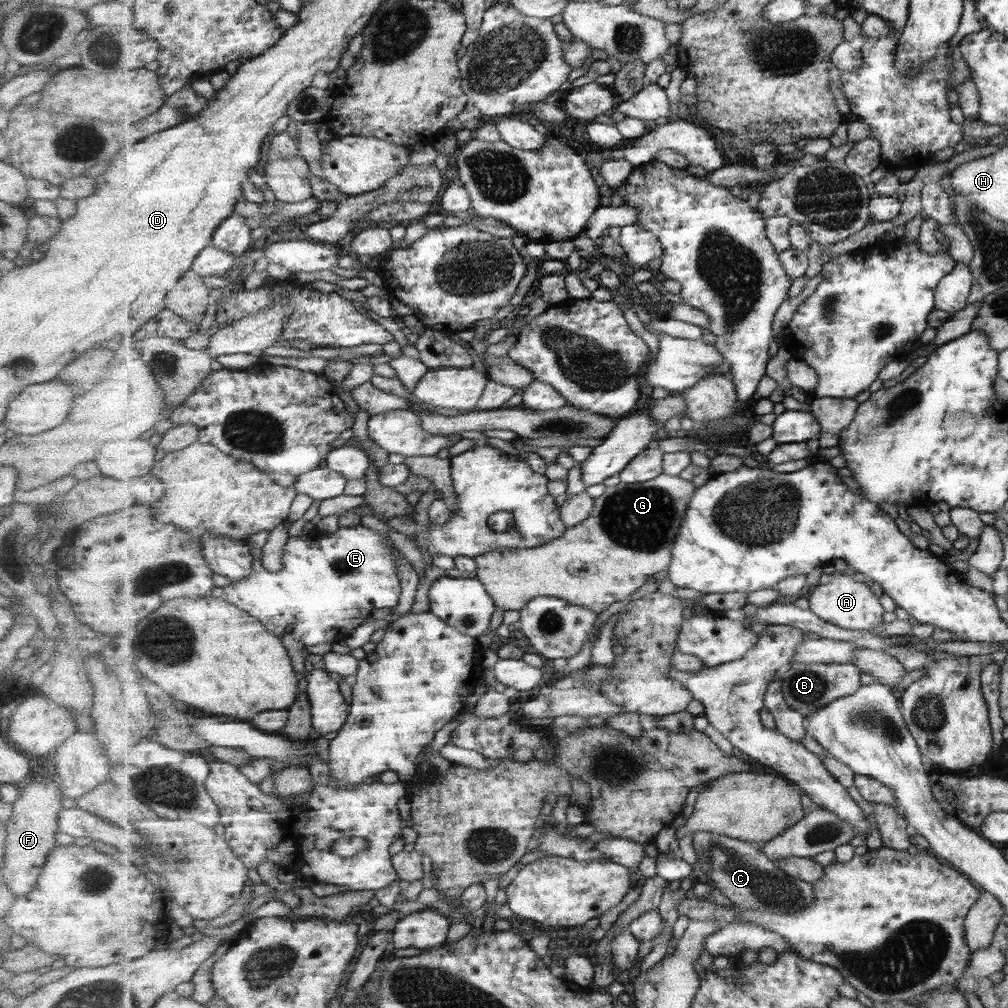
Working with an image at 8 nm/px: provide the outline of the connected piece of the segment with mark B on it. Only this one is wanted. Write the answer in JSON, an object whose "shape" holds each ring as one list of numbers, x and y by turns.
{"shape":[[793,662,783,676,783,694,789,706,798,710,803,716,811,716,834,700,858,692,862,688,861,672,860,668,853,663,816,662,815,664,805,664,804,662]]}

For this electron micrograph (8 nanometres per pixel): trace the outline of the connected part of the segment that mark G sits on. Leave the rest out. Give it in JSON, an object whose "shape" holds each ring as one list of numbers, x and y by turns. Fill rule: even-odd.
{"shape":[[665,473,647,482,627,484,620,481,607,487,596,499,591,516,582,524,568,528,562,538,537,548,501,547,478,554,474,558,477,563,476,578,486,586,495,606,504,610,520,611,530,600,551,595,598,613,603,612,611,604,637,592,645,584,647,576,669,569,674,558,673,544,696,489,691,481]]}

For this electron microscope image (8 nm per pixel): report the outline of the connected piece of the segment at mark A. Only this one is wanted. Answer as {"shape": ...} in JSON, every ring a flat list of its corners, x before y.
{"shape":[[835,572,828,583,816,586,814,591,808,596,809,608,825,620,849,630,871,630,877,629,884,624,884,614,886,613,879,602,879,597,875,596,871,588,864,584,862,579,856,574,845,572]]}

